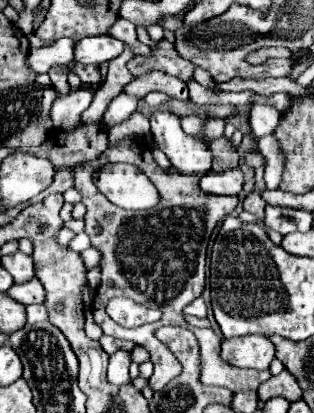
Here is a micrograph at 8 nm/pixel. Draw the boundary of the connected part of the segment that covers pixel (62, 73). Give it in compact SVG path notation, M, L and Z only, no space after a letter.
M54 66L50 68L50 80L52 80L52 86L60 92L60 94L70 94L70 86L68 86L68 70L63 66Z

